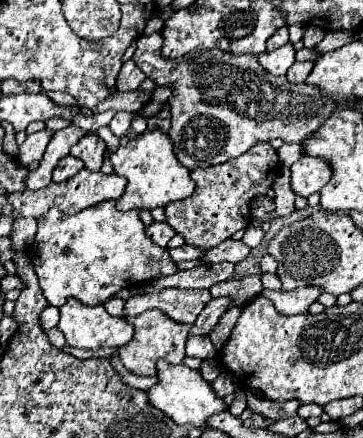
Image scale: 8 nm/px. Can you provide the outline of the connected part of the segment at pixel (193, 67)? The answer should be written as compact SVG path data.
M155 32L151 36L141 36L137 40L137 48L133 54L139 70L159 86L177 88L177 106L171 106L171 128L167 136L173 140L177 160L187 168L195 170L199 166L215 166L223 164L231 158L241 156L257 142L269 142L273 138L281 138L283 142L301 142L303 136L315 132L337 108L333 100L323 96L319 88L307 84L291 84L287 78L277 78L267 74L265 68L257 62L254 54L229 54L223 50L195 50L175 60L167 60L161 56L161 34Z

